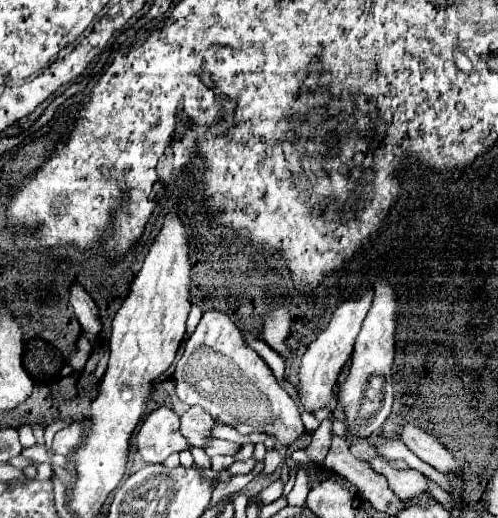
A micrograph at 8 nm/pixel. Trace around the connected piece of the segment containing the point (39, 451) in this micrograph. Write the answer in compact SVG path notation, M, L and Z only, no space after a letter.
M36 444L36 445L32 446L31 448L25 448L22 450L21 454L38 463L49 462L50 464L52 464L50 462L51 457L48 456L45 445Z

